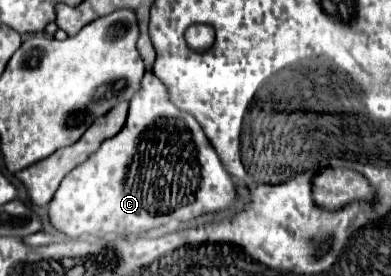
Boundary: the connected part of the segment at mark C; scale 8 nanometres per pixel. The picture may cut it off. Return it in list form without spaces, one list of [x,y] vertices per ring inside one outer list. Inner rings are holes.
[[[146,71],[142,89],[130,101],[122,131],[104,141],[96,153],[62,179],[48,213],[54,229],[68,237],[84,233],[132,235],[160,227],[170,219],[188,221],[208,211],[220,211],[234,199],[234,183],[198,121],[180,111],[170,101],[164,83],[152,71]],[[134,155],[136,169],[132,169]],[[160,207],[166,207],[166,213]]]

